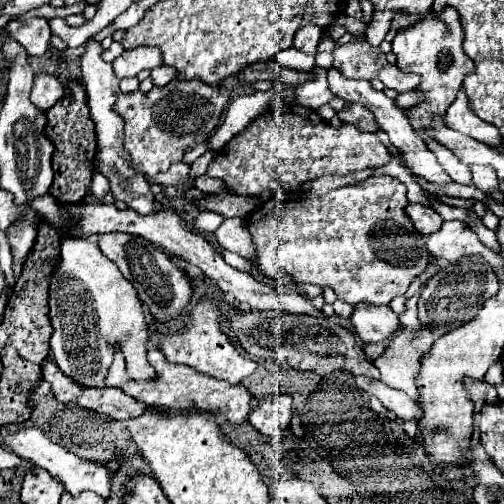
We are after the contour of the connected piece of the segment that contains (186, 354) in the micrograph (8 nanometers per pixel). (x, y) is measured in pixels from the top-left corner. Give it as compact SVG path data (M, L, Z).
M203 300L199 302L189 318L189 328L181 334L169 334L165 332L161 336L161 350L171 364L185 364L195 368L197 372L203 372L207 376L213 376L217 380L227 380L231 384L239 384L245 376L253 374L257 364L253 360L241 358L241 354L229 344L229 340L221 334L219 330L219 310L213 300Z

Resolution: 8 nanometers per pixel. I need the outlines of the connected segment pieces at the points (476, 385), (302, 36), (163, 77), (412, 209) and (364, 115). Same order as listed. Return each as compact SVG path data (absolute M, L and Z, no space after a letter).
M465 380L465 386L471 394L471 400L475 404L475 412L479 412L487 402L499 402L499 396L495 392L495 388L487 382L477 382L477 380Z
M307 24L297 32L293 46L305 54L315 54L319 38L321 38L321 28L317 28L315 24Z
M157 66L155 70L151 70L151 80L155 86L165 86L167 82L171 82L175 78L175 70L167 68L167 66Z
M407 204L405 210L407 210L409 218L413 220L415 230L419 230L419 234L429 236L429 234L439 232L443 218L433 208L427 208L427 206L421 206L421 204Z
M345 106L343 110L337 112L337 116L343 124L353 124L363 132L377 132L379 130L375 116L371 116L371 110L367 110L365 106Z

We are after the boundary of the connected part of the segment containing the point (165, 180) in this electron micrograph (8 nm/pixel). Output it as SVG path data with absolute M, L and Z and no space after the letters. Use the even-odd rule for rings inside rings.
M177 162L175 166L169 166L167 172L157 174L155 178L147 178L149 184L161 184L161 186L177 186L177 184L189 184L189 166L183 162Z

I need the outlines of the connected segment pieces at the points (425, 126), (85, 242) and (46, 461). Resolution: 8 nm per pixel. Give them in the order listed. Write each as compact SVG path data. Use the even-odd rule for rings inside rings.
M445 8L443 14L429 14L419 24L399 30L393 40L393 54L397 56L397 66L403 72L413 72L421 76L417 90L423 92L423 100L409 108L407 118L417 136L435 140L431 118L445 118L447 108L453 104L457 92L463 86L463 78L471 74L471 70L475 70L475 64L463 52L463 28L459 22L459 12L455 8Z
M65 238L61 242L61 264L55 268L51 276L49 290L49 316L53 326L51 336L51 360L59 366L59 370L85 388L105 388L105 376L113 362L113 354L117 348L125 354L127 374L133 380L155 380L155 368L147 362L147 342L149 328L145 322L145 314L141 302L137 298L135 288L123 278L119 268L99 250L99 246L91 238Z
M25 428L25 430L19 430L17 434L11 434L7 438L7 446L17 456L21 456L23 460L29 460L33 466L39 466L39 468L47 470L63 486L63 490L73 494L73 496L79 496L85 490L91 490L91 492L95 492L95 494L99 494L103 498L111 496L111 480L113 480L113 472L111 470L71 454L67 448L51 442L39 428Z

